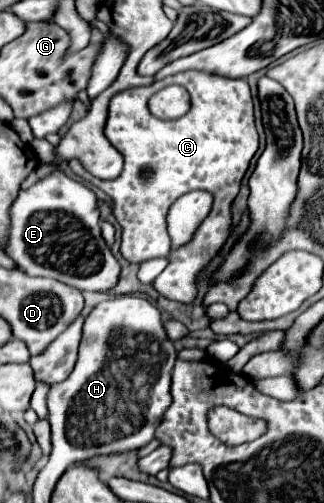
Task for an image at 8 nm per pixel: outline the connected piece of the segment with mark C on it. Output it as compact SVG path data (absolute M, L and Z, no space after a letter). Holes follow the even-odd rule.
M184 71L148 87L124 89L110 99L106 137L124 155L124 171L118 179L98 181L74 159L66 161L68 167L84 181L100 187L112 199L112 213L122 227L122 257L130 263L152 257L170 257L170 265L154 281L154 287L168 299L190 303L196 297L196 273L216 255L216 251L220 251L230 233L230 203L238 195L240 179L258 151L254 105L248 83L244 79L214 77L202 71ZM166 85L182 85L190 93L190 111L180 119L162 121L148 111L148 99ZM142 167L152 169L152 175L146 181L140 177ZM194 189L214 193L214 209L198 227L190 243L170 251L166 215L180 195Z

